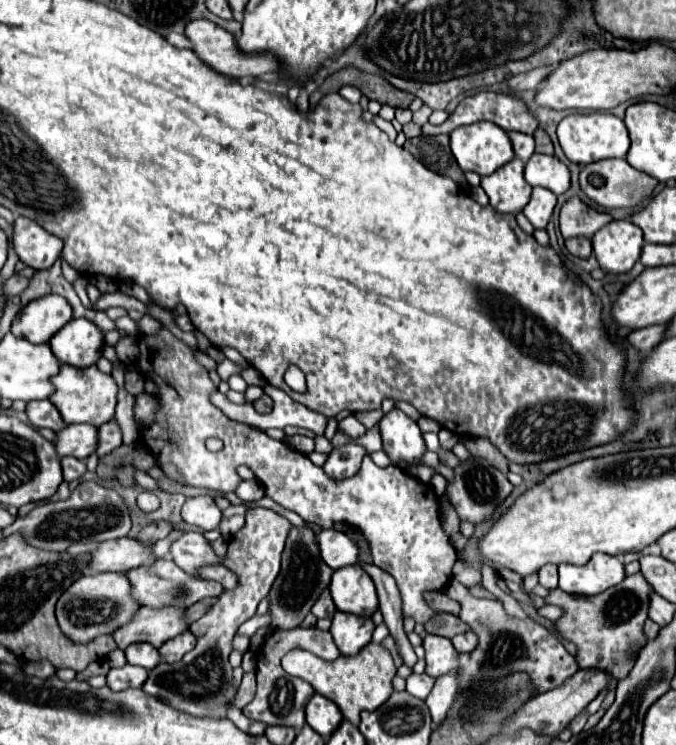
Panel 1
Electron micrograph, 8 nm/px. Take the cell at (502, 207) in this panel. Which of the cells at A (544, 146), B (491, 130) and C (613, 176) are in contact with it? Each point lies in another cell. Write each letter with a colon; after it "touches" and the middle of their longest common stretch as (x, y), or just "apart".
A: apart
B: touches (498, 167)
C: apart

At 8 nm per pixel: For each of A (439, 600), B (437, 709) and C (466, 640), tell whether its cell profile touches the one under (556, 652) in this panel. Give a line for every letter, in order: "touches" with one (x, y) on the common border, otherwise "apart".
A: touches (457, 601)
B: touches (454, 674)
C: touches (466, 651)

